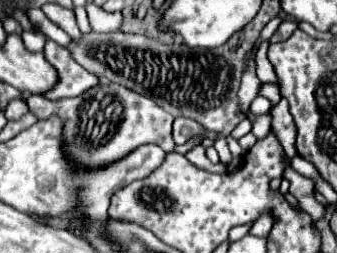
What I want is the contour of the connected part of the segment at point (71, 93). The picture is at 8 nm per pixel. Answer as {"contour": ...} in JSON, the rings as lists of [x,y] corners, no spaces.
{"contour":[[[47,41],[45,57],[57,69],[57,77],[59,77],[57,85],[45,93],[47,99],[75,97],[99,83],[93,73],[87,73],[81,65],[77,65],[71,59],[71,55],[65,49],[61,49],[55,41]]]}

